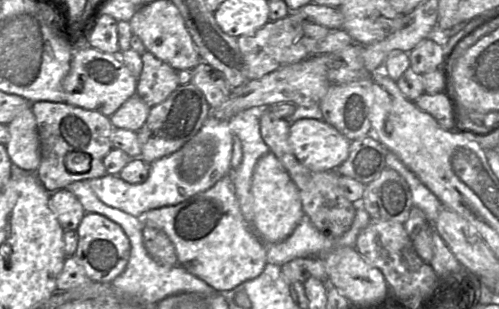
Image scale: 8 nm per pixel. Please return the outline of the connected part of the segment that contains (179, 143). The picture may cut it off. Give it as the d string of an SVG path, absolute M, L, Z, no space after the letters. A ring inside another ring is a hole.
M179 85L164 101L150 109L144 125L136 132L141 147L140 158L150 164L176 152L200 130L210 115L211 108L195 85Z

